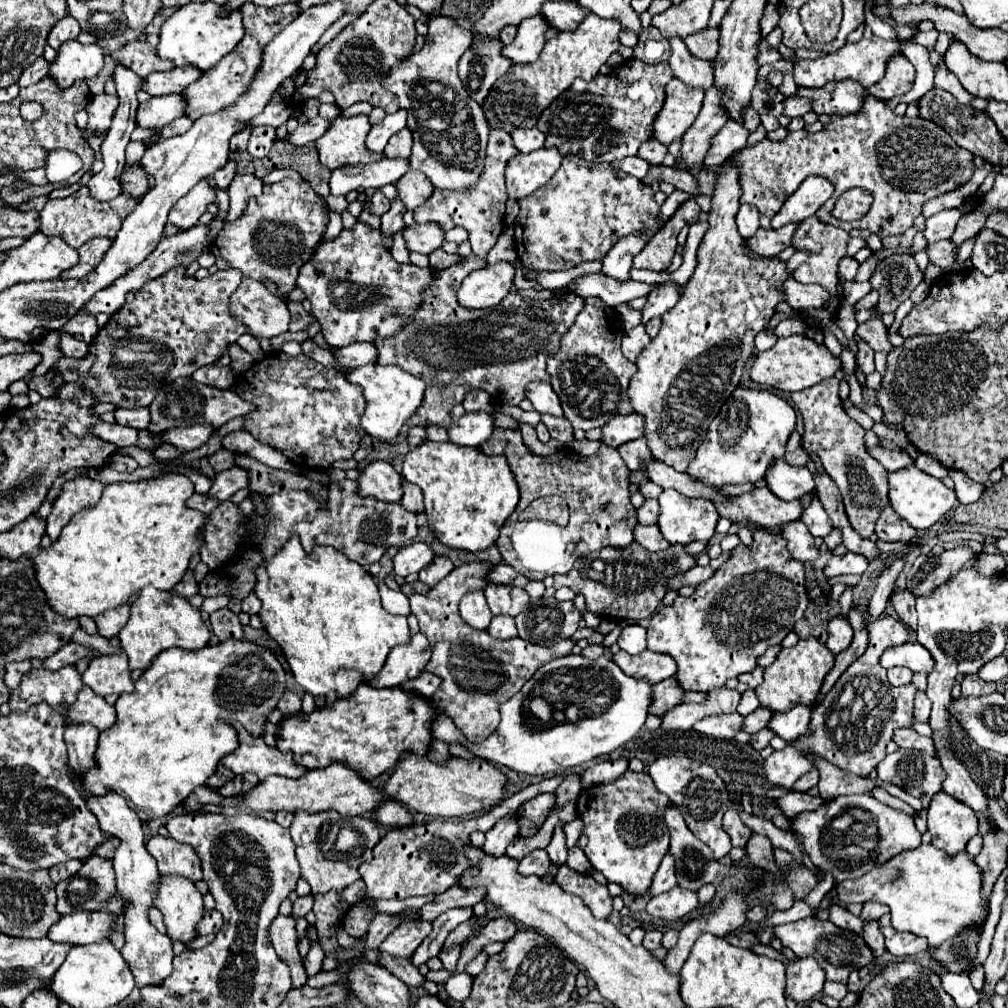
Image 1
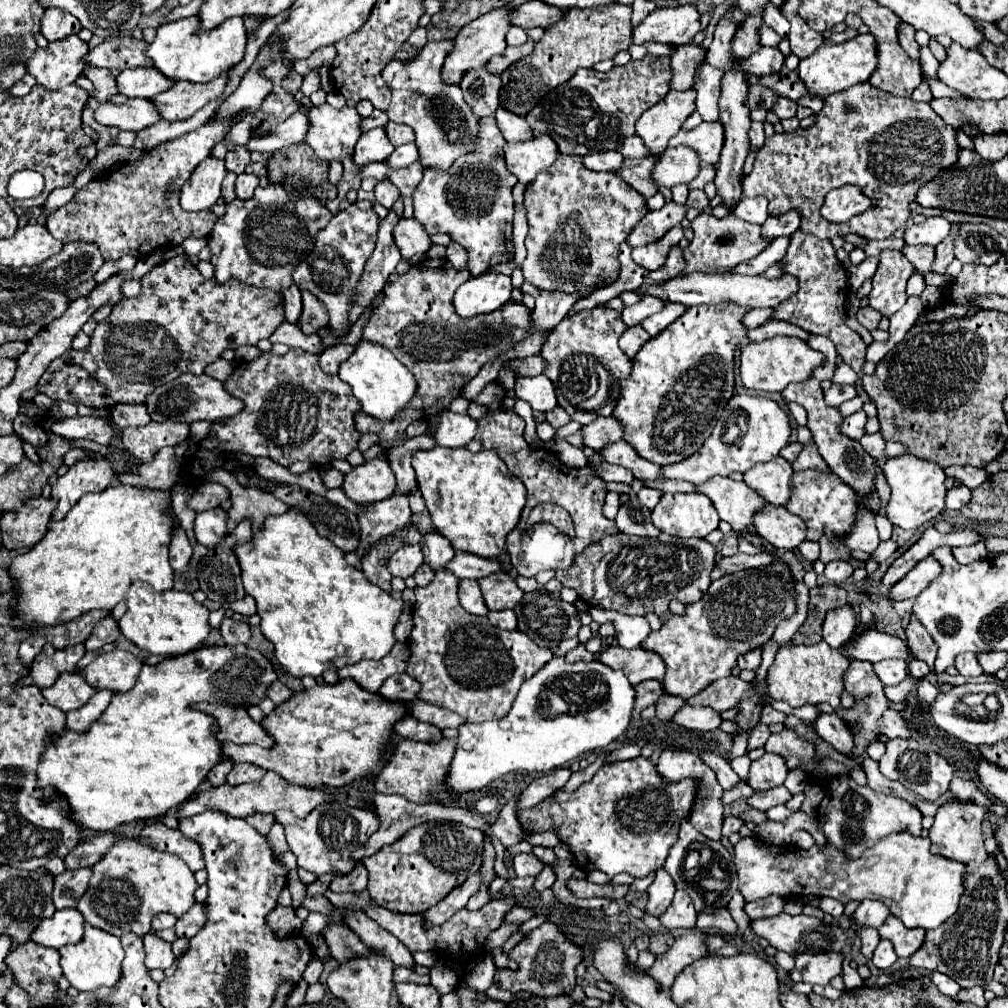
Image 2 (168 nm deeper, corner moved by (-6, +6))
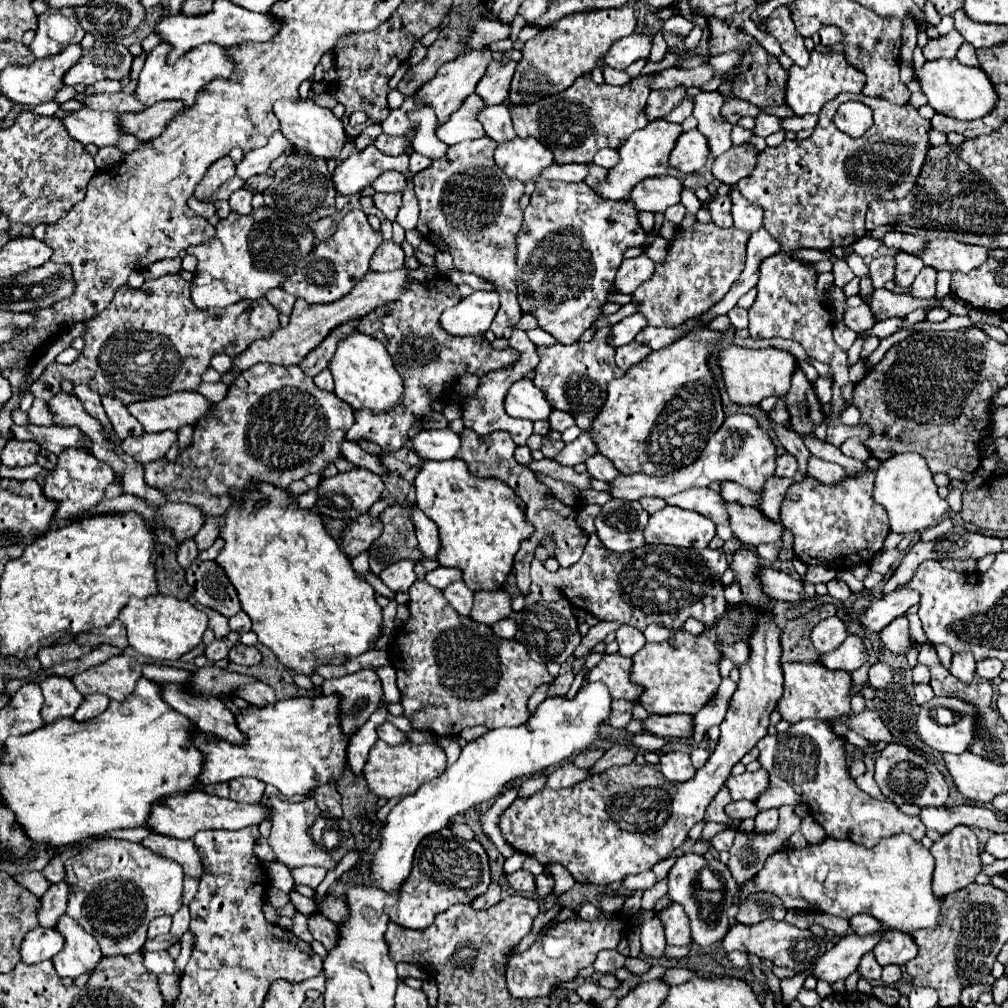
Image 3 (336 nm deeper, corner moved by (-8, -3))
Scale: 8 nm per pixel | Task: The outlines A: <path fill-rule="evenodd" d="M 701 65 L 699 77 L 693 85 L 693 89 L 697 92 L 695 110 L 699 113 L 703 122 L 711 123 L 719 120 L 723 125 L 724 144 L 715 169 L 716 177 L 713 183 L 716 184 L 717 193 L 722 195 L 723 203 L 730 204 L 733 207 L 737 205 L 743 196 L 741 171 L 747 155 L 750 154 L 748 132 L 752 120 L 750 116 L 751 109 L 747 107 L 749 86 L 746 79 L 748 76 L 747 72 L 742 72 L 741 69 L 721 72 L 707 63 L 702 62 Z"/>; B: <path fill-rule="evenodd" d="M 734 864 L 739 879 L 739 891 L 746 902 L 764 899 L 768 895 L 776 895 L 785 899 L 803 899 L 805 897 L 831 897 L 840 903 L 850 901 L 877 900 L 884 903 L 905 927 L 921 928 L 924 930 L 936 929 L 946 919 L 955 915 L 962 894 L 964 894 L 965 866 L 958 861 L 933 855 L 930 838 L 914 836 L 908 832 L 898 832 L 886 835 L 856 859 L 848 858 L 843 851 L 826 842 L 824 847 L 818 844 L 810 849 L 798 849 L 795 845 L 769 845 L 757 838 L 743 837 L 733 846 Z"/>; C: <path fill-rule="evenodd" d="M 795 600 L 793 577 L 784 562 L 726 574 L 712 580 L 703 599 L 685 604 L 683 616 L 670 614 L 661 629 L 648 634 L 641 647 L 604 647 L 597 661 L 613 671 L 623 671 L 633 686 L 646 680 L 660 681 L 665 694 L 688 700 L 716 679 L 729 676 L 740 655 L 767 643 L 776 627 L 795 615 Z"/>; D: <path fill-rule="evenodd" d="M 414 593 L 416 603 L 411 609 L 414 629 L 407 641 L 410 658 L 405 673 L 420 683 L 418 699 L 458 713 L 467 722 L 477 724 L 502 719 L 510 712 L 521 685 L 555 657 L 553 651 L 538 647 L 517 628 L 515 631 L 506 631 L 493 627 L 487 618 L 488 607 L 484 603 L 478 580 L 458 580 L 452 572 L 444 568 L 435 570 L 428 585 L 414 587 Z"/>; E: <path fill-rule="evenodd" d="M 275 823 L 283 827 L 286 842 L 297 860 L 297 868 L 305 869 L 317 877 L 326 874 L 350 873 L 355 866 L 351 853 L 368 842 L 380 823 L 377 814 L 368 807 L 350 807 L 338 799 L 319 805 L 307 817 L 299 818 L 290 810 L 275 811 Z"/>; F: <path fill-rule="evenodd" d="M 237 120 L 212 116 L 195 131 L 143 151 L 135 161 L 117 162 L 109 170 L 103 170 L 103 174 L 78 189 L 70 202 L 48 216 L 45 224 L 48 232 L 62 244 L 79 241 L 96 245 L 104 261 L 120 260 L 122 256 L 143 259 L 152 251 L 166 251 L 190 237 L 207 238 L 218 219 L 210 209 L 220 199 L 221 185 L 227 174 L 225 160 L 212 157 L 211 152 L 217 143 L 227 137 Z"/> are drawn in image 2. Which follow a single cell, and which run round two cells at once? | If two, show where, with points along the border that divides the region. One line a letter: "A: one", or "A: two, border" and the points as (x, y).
A: two, border (724, 72), (720, 79), (719, 119)
B: one
C: two, border (641, 648), (654, 652), (663, 662), (664, 673), (660, 681)
D: two, border (459, 580), (456, 593), (459, 604), (471, 614), (486, 616)
E: one
F: two, border (210, 156), (205, 158), (180, 186), (178, 199), (179, 204), (186, 211), (209, 209)

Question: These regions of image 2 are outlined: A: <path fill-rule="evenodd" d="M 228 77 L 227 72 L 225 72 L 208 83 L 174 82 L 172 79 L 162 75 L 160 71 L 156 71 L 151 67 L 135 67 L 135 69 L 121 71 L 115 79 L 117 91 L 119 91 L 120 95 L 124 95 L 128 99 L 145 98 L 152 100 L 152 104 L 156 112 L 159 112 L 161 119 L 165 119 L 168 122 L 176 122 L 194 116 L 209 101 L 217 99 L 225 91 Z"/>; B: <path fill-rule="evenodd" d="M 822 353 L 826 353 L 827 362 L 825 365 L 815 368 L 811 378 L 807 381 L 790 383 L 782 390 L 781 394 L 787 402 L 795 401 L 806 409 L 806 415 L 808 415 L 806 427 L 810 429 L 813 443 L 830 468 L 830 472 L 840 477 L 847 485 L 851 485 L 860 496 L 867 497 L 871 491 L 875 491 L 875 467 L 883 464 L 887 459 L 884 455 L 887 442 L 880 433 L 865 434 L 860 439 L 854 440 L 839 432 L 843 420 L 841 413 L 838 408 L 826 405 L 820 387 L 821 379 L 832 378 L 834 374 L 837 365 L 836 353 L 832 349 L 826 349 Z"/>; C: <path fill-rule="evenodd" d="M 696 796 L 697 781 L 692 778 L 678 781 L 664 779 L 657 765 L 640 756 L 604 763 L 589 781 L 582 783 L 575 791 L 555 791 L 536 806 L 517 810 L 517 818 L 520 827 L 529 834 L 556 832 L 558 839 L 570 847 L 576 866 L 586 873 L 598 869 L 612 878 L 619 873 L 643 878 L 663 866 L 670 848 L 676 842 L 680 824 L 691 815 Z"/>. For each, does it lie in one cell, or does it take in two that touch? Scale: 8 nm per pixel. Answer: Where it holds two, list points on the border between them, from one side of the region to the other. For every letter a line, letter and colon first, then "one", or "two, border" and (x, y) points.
A: two, border (175, 82), (166, 90), (155, 94), (151, 99)
B: two, border (857, 440), (867, 452), (878, 464)
C: one

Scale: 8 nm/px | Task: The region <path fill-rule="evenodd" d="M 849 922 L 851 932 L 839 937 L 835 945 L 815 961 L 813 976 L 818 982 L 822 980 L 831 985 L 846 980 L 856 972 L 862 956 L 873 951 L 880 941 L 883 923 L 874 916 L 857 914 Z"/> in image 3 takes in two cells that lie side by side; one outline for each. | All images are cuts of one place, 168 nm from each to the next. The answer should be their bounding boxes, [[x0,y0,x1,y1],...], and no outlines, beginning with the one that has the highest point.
[[849,914,883,936],[814,932,880,985]]

